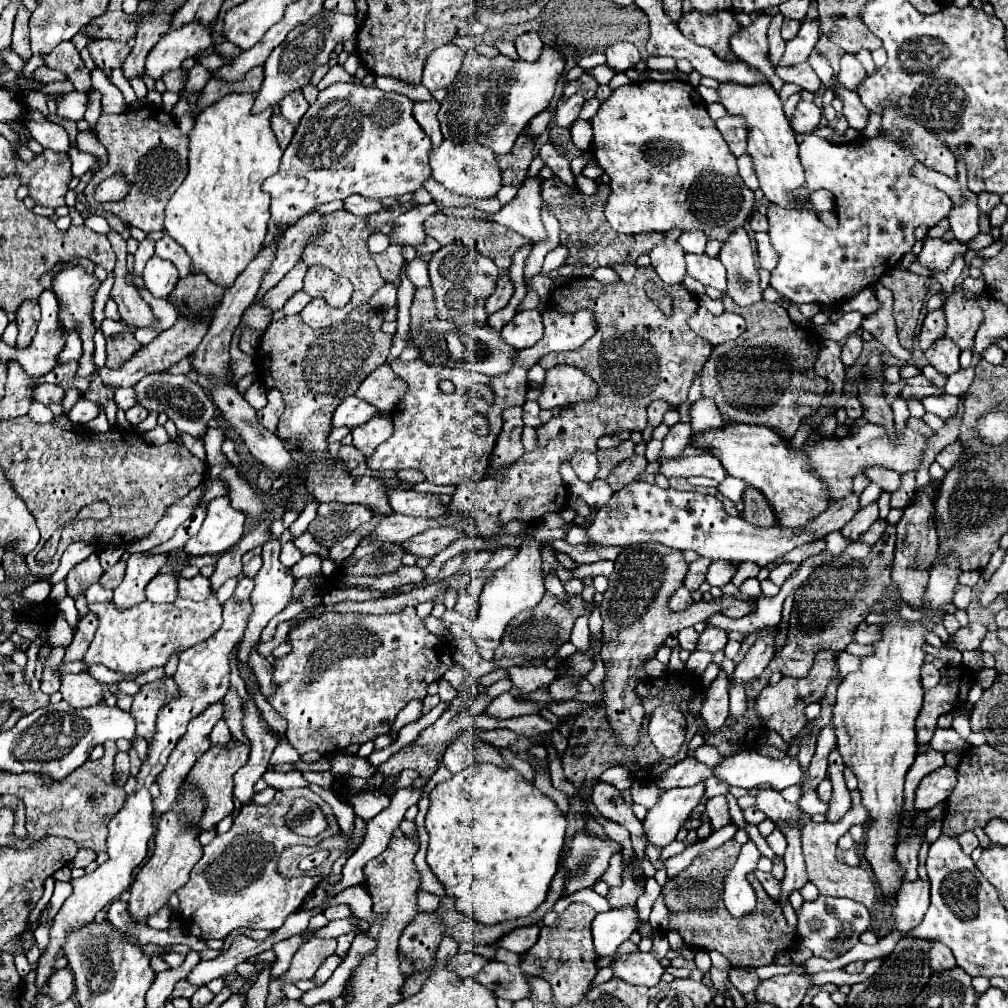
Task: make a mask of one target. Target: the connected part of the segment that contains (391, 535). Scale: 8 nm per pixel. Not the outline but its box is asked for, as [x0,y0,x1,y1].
[368,516,436,542]

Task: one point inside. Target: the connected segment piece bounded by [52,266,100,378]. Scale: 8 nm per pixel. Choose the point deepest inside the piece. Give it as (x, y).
(76, 289)

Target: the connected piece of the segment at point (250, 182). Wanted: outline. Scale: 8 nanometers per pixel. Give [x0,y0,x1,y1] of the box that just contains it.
[164,94,282,288]

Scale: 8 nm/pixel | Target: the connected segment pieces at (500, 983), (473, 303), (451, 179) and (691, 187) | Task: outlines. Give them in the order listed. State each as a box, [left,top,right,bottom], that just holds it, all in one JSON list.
[[476,960,530,1002],[428,244,500,324],[430,142,502,198],[590,80,754,244]]

